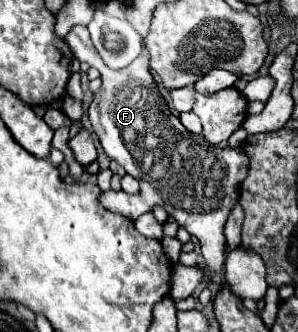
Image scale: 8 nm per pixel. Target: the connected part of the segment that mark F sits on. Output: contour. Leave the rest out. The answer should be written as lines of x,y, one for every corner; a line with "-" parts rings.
74,25
64,41
78,61
86,61
100,73
102,85
94,93
94,99
88,107
88,119
100,139
102,149
142,185
140,195
128,195
124,191
102,191
98,201
112,213
130,219
138,219
154,205
162,205
168,215
178,221
178,225
186,227
188,233
200,241
206,270
200,266
187,267
180,263
172,268
172,299
184,299
192,295
192,291
202,283
204,277
214,277
224,267
224,223
232,207
238,203
238,187
248,173
248,157
240,147
238,151
234,151
230,147
222,149
210,145
202,135
190,133
180,123
180,119
170,113
152,79
150,55
146,49
142,49
140,57
128,67
114,71
108,69
98,55
84,25

